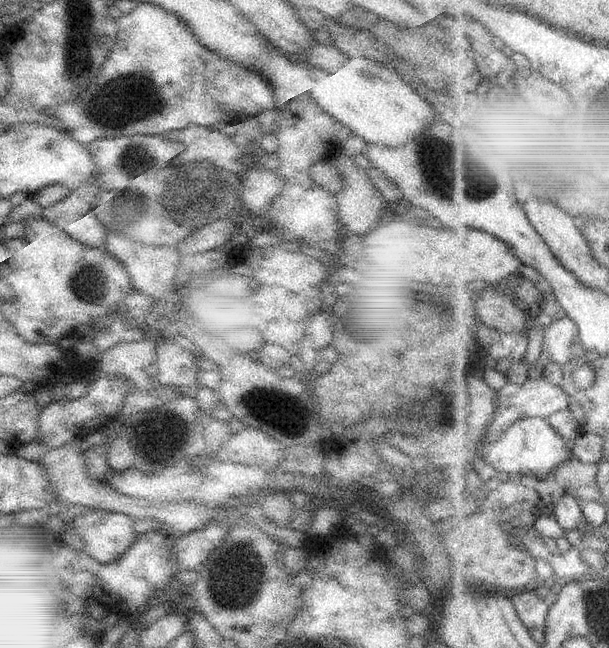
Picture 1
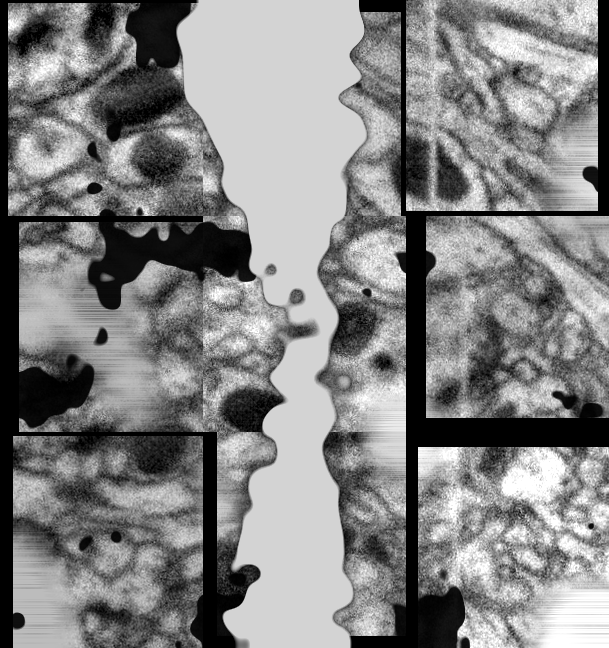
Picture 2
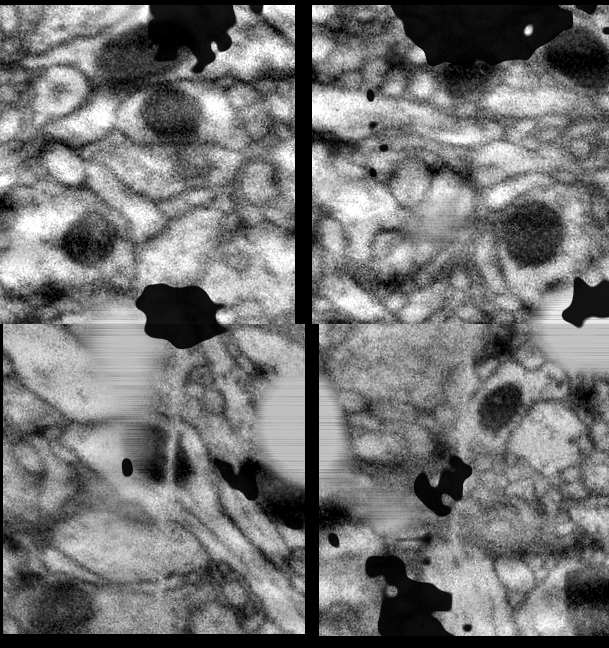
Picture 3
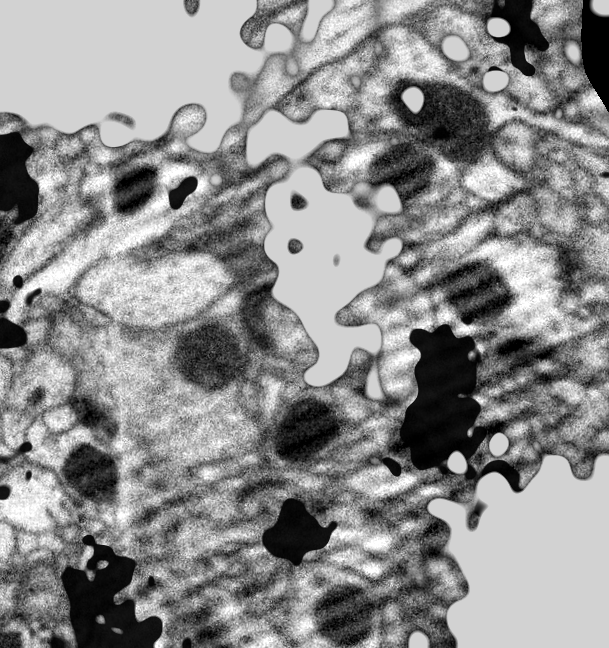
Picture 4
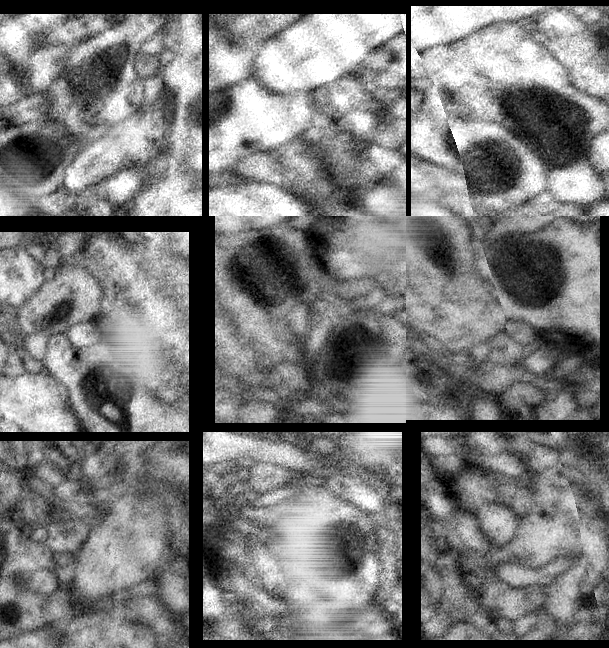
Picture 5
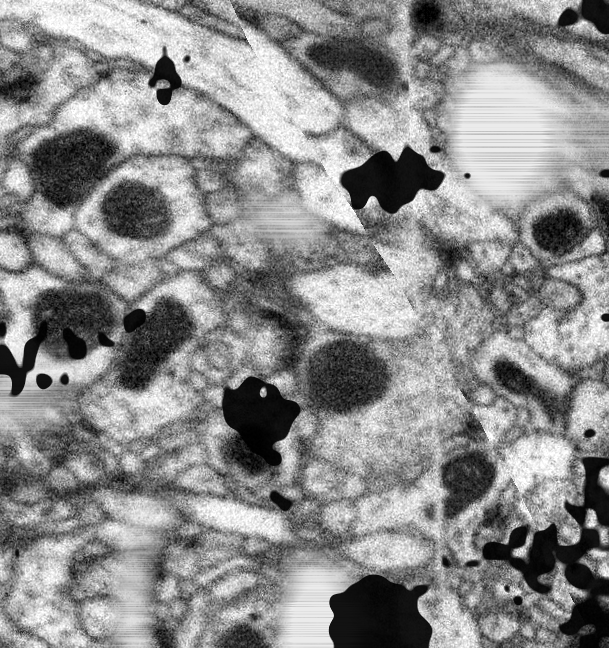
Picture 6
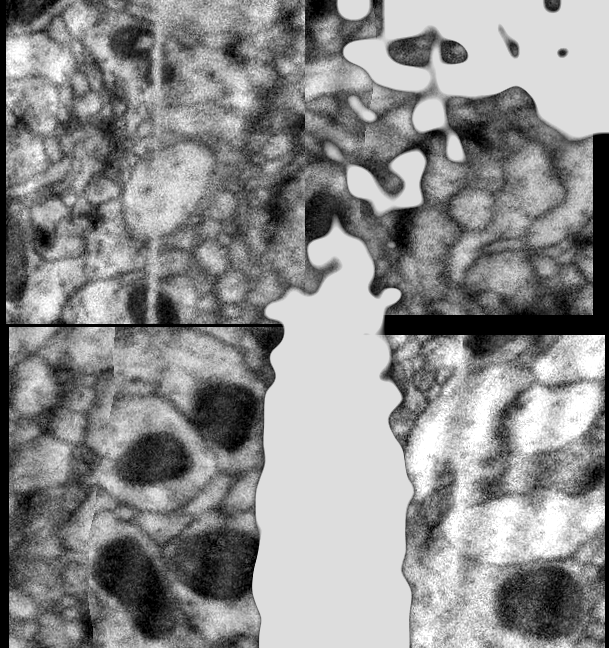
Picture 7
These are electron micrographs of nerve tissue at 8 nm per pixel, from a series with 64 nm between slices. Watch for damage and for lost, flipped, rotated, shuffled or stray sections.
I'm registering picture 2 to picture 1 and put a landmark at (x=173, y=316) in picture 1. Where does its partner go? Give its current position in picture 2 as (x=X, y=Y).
(x=177, y=330)

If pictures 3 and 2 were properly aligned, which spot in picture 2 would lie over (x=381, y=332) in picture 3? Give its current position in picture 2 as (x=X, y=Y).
(x=355, y=373)

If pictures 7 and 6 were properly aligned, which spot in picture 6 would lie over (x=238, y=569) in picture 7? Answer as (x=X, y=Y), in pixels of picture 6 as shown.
(x=54, y=323)

